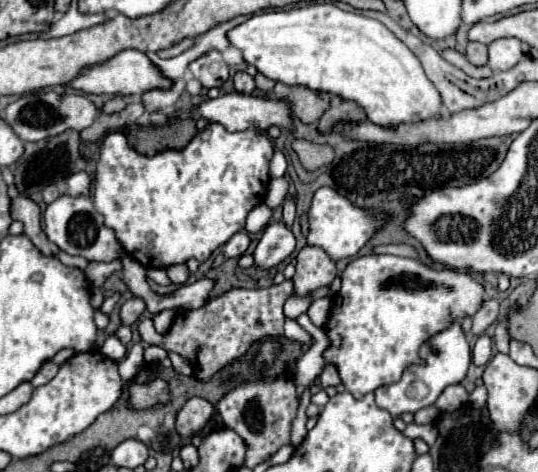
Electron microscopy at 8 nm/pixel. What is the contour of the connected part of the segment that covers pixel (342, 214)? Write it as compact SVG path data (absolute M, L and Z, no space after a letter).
M320 187L314 193L312 207L308 213L308 223L310 223L308 245L322 247L324 251L328 251L328 255L334 261L352 257L360 251L360 247L366 245L366 241L372 237L372 233L382 227L384 219L386 219L386 215L376 215L376 213L368 213L366 209L356 209L348 199L340 197L334 189Z

